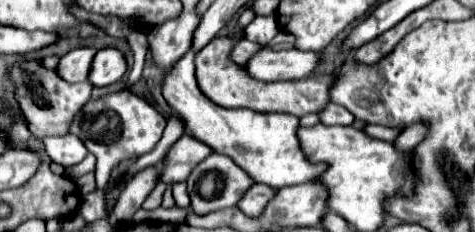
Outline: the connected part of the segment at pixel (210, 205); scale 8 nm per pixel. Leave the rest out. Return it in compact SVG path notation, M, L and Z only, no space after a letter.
M211 154L201 164L197 164L197 168L193 168L193 172L187 178L187 192L191 196L191 210L195 214L207 214L207 212L235 206L239 202L239 198L243 196L245 188L249 188L249 184L253 186L253 180L245 174L243 168L237 168L237 164L233 164L233 160L229 160L229 156Z

